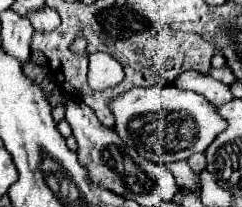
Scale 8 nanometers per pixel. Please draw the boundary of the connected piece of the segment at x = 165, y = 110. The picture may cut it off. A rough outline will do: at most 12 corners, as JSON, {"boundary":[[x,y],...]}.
{"boundary":[[130,88],[114,130],[158,164],[204,152],[226,120],[204,96]]}

